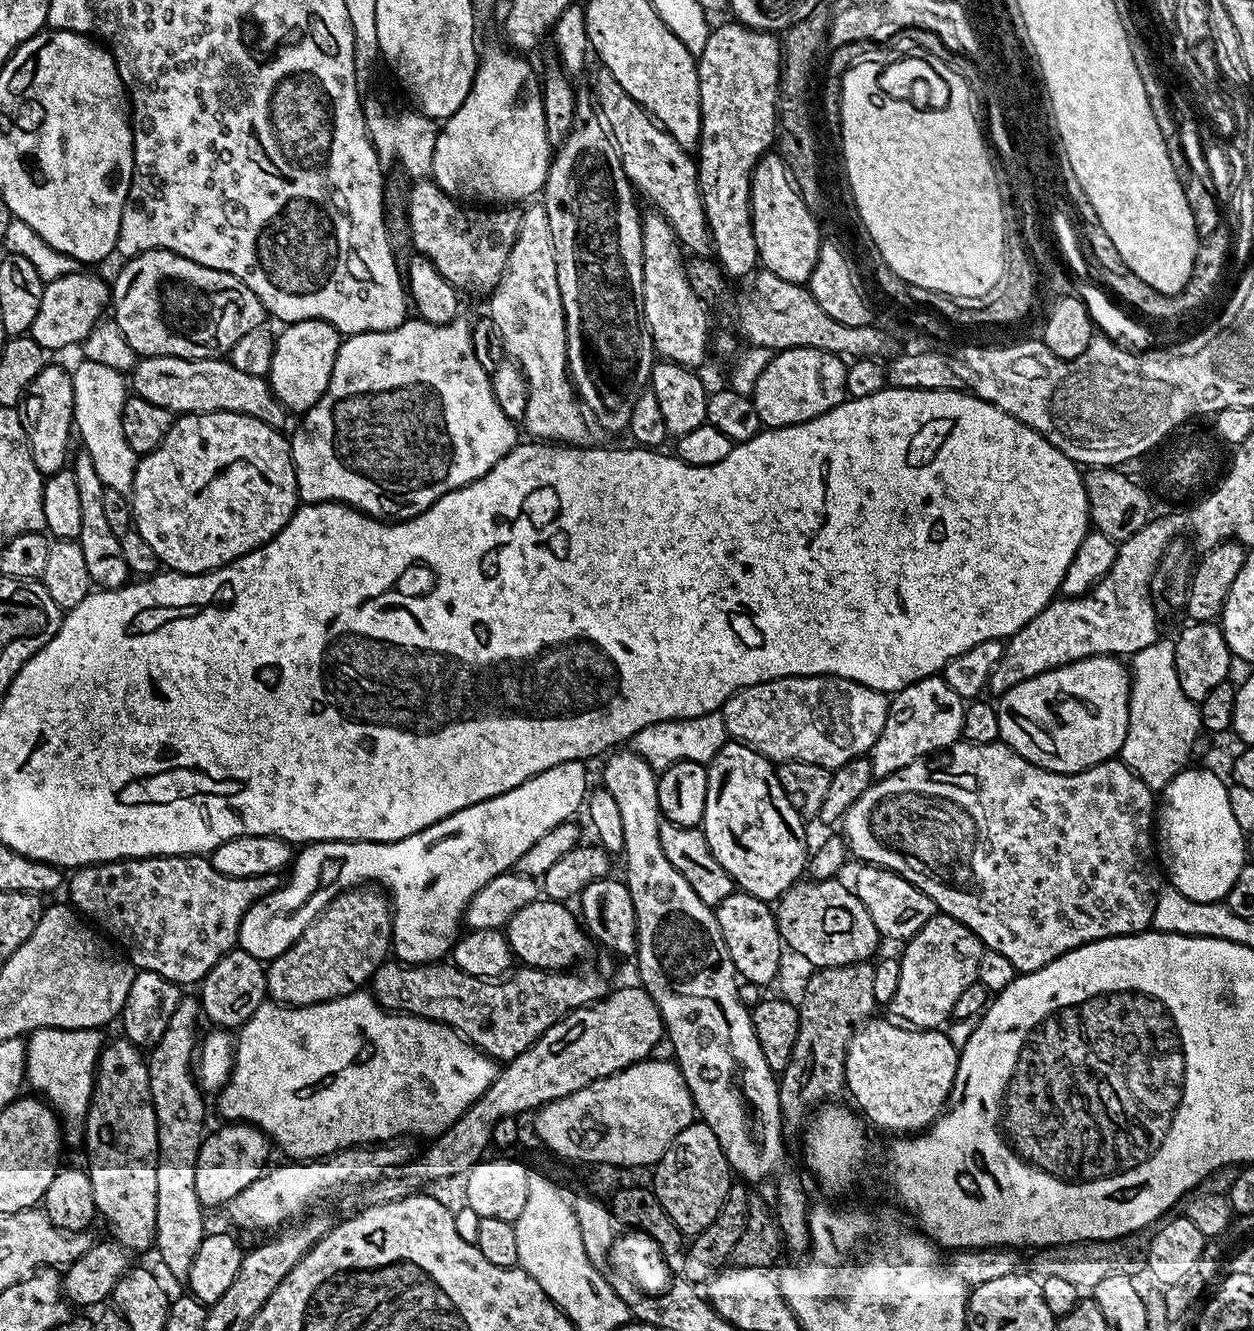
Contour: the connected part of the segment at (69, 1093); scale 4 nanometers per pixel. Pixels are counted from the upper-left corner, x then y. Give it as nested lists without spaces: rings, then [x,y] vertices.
[[[39,1028],[27,1037],[28,1061],[24,1070],[27,1087],[43,1097],[62,1121],[67,1143],[68,1140],[76,1145],[81,1143],[92,1088],[96,1085],[96,1061],[106,1043],[104,1034],[99,1028]]]

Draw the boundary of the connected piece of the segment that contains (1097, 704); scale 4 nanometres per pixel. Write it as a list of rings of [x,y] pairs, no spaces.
[[[1091,656],[1085,660],[1075,660],[1072,664],[1064,664],[1061,668],[1051,668],[1049,672],[1038,674],[1034,678],[1026,678],[1026,682],[1018,682],[1010,690],[999,693],[996,713],[998,714],[998,730],[1000,740],[1013,748],[1022,758],[1026,758],[1031,764],[1037,764],[1039,768],[1045,768],[1051,772],[1081,772],[1090,766],[1099,764],[1101,760],[1113,759],[1119,753],[1122,742],[1128,733],[1128,690],[1130,687],[1130,672],[1124,668],[1115,656]]]

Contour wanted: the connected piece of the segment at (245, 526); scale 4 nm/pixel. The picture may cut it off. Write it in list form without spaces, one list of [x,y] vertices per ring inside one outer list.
[[[185,412],[177,415],[172,421],[166,438],[152,452],[139,457],[134,470],[134,482],[130,499],[132,501],[132,523],[134,531],[146,538],[147,544],[158,554],[161,565],[173,572],[182,572],[186,576],[199,576],[202,572],[214,572],[223,568],[225,564],[232,564],[240,556],[261,548],[267,540],[279,534],[282,526],[292,517],[298,507],[296,495],[296,475],[294,474],[294,462],[292,461],[292,446],[287,435],[278,428],[271,428],[266,422],[262,422],[253,416],[238,414],[237,412]]]

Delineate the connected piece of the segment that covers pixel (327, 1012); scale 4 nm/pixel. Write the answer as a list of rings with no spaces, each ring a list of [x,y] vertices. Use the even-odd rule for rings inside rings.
[[[367,991],[352,992],[348,996],[339,996],[321,1004],[311,1004],[305,1008],[294,1008],[275,1002],[265,1002],[254,1010],[254,1014],[238,1029],[238,1039],[234,1044],[232,1072],[228,1083],[219,1089],[220,1112],[228,1122],[251,1124],[260,1129],[273,1145],[285,1152],[285,1157],[296,1162],[318,1160],[341,1152],[344,1148],[357,1146],[375,1146],[381,1142],[392,1142],[404,1138],[409,1132],[412,1136],[435,1138],[455,1122],[461,1114],[492,1085],[492,1079],[498,1071],[497,1061],[484,1055],[479,1048],[468,1043],[463,1036],[446,1024],[435,1024],[432,1020],[422,1020],[419,1016],[405,1016],[394,1012],[385,1012],[376,999]]]

